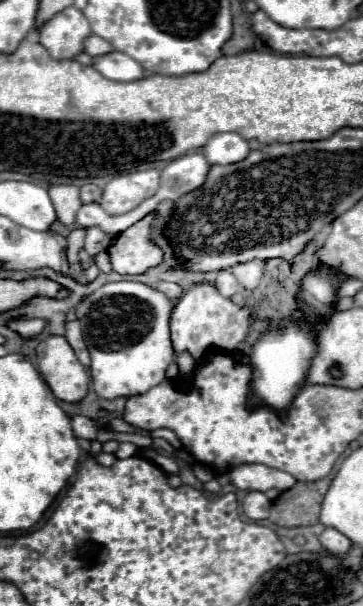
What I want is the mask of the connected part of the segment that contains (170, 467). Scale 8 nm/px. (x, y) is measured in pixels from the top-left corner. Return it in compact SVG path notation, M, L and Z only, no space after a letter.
M142 449L142 454L148 460L151 460L157 466L159 466L165 473L179 474L179 466L175 459L158 454L152 449Z

